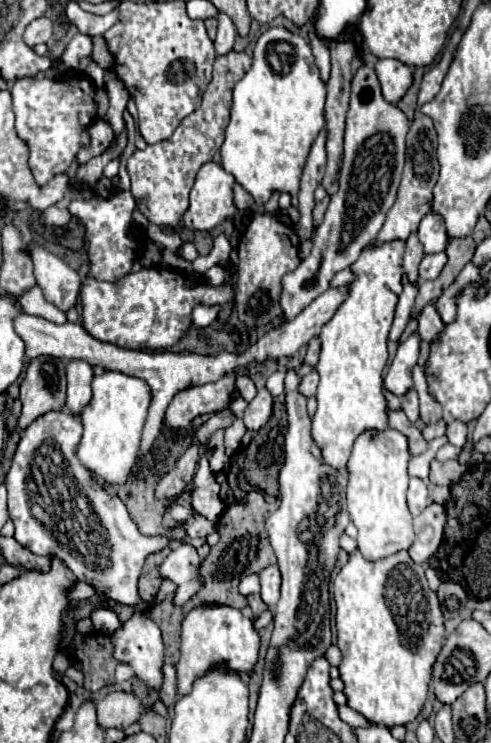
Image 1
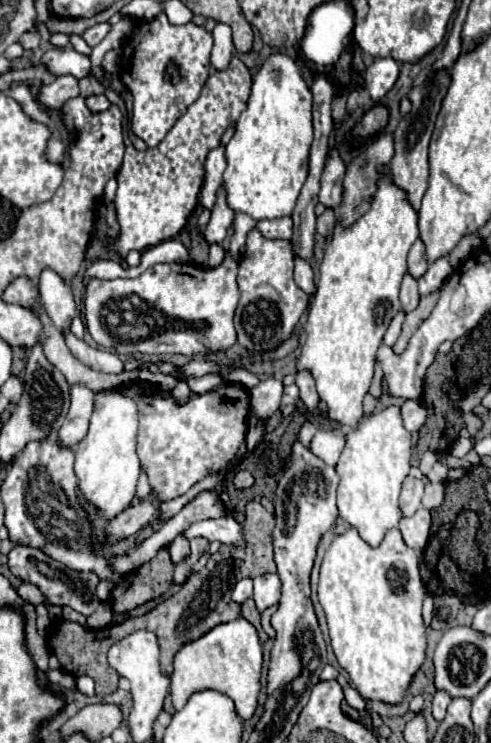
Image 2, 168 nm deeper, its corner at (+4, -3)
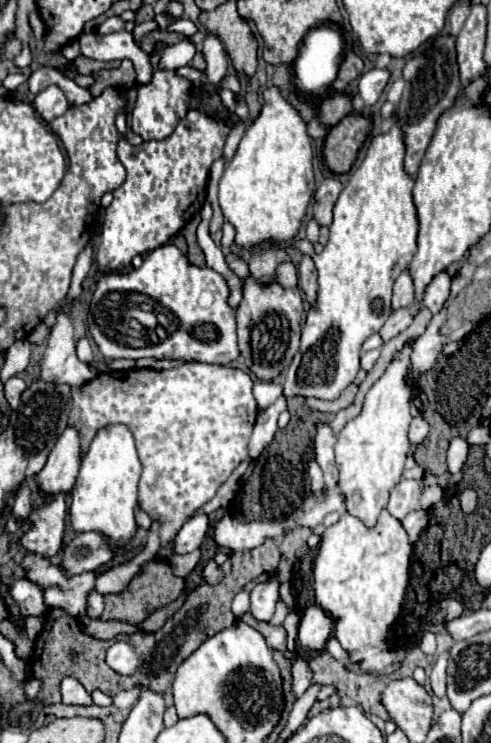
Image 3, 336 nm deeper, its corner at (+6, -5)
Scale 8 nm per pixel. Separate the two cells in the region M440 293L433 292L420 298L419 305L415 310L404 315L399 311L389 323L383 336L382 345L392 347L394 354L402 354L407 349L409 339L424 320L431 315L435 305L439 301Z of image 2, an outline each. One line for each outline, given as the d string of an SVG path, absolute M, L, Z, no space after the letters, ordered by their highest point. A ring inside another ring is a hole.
M433 292L427 296L421 297L417 308L406 315L399 339L397 339L392 346L394 354L400 355L407 349L409 339L413 336L413 333L417 330L418 326L431 315L431 312L433 312L435 305L437 305L437 302L439 301L439 297L440 293L438 292Z
M399 311L399 313L394 316L387 327L385 335L383 336L382 345L392 347L393 344L395 344L395 341L399 339L399 335L401 334L402 325L405 318L406 315L404 315L403 311Z

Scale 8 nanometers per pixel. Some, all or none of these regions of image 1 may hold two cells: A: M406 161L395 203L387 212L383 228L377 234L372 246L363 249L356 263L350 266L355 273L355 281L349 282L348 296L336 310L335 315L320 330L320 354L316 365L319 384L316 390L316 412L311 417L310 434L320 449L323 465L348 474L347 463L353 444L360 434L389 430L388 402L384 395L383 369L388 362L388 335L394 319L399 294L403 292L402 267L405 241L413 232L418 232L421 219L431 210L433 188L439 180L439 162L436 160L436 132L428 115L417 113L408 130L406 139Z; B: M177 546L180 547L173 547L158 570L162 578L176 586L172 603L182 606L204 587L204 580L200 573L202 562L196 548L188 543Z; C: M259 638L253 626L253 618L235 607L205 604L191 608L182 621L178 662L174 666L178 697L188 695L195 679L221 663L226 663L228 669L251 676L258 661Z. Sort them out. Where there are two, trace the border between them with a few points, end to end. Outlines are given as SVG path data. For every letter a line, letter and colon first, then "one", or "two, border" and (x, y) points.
A: two, border (404, 241), (398, 239), (378, 246), (372, 246)
B: one
C: one

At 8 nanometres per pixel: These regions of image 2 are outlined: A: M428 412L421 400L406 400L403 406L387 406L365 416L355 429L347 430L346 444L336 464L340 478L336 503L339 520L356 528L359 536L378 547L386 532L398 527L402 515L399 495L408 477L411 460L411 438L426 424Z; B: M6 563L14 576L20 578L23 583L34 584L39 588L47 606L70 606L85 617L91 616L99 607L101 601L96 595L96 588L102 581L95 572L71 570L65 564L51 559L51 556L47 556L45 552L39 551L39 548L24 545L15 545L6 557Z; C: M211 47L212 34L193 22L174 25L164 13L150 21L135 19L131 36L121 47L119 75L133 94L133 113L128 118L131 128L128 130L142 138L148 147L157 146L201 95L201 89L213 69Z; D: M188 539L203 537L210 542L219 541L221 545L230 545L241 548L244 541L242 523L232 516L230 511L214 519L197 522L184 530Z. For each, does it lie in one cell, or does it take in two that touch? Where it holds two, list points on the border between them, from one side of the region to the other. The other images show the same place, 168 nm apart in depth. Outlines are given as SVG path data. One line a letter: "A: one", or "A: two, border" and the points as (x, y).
A: two, border (400, 407), (402, 424), (413, 435)
B: one
C: one
D: one

